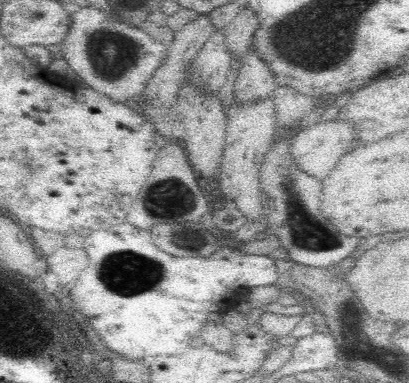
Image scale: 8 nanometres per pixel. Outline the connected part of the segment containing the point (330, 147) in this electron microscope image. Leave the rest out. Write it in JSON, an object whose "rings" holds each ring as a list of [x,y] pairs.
{"rings":[[[336,119],[325,122],[318,121],[317,123],[310,122],[310,125],[309,129],[294,132],[291,135],[290,156],[301,171],[322,180],[331,173],[331,169],[335,169],[335,163],[339,161],[339,157],[347,151],[347,147],[355,139],[355,131],[353,131],[353,123],[343,123]]]}

